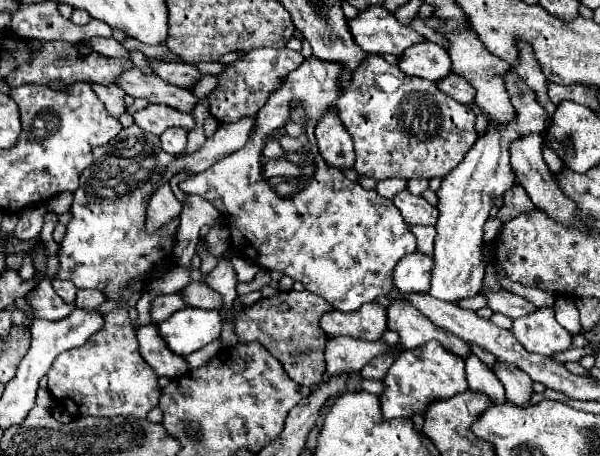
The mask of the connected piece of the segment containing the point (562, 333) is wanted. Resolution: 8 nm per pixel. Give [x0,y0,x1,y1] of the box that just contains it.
[510,307,572,355]

